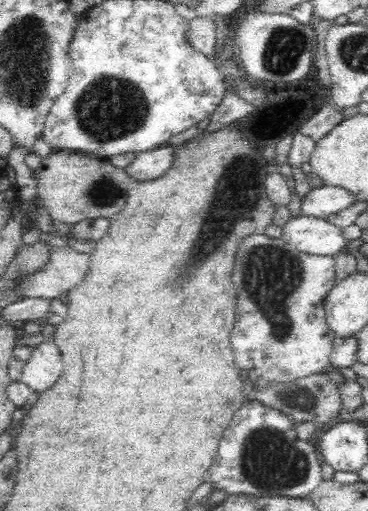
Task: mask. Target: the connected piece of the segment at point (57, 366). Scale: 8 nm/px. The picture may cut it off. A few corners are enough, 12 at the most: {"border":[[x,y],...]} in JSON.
{"border":[[44,340],[24,364],[24,384],[46,392],[62,374],[62,356]]}

